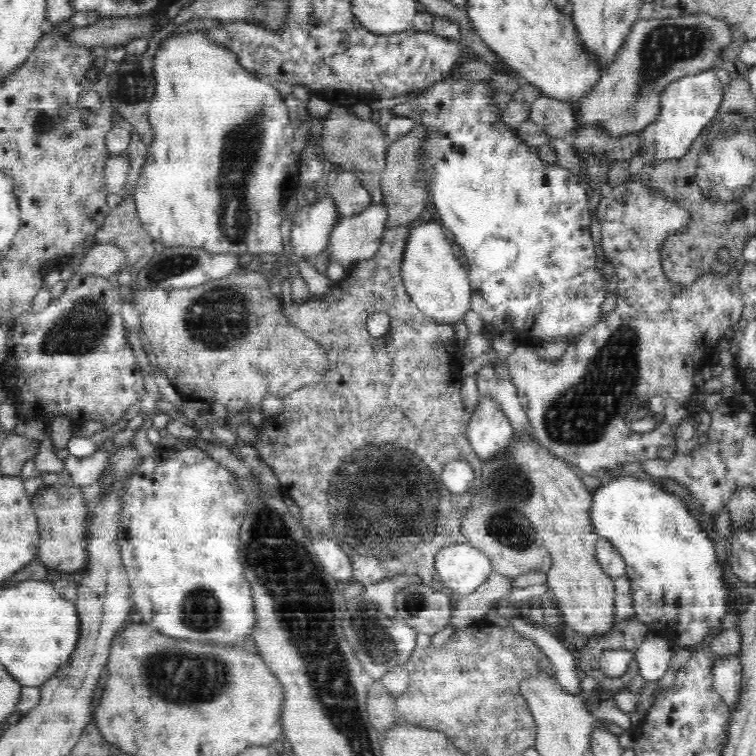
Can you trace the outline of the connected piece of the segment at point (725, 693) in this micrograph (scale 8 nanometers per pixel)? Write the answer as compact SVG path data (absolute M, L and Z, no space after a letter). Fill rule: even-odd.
M728 657L727 659L718 659L715 662L715 690L732 710L736 710L739 705L742 680L742 667L738 658Z

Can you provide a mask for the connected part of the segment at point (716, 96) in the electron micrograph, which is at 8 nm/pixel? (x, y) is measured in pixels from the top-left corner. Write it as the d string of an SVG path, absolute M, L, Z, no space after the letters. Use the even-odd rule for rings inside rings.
M714 68L702 69L700 72L684 76L669 84L663 94L659 119L646 131L638 134L641 141L639 156L642 157L644 164L658 166L658 164L682 160L691 150L692 144L702 136L704 130L718 114L724 100L724 87L726 87L725 84L718 79Z

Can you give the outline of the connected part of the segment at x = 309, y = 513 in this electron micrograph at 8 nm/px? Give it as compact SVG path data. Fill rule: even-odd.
M413 221L412 223L408 222L408 224L392 224L392 226L387 226L382 237L382 244L376 254L353 261L353 264L346 269L345 276L328 286L328 292L324 292L320 296L311 296L308 301L302 302L302 304L294 302L288 308L284 308L283 313L291 320L292 324L302 329L308 336L314 337L324 347L331 366L329 372L319 381L307 384L307 386L299 388L284 398L285 408L282 412L279 412L278 416L264 419L259 429L258 440L255 443L255 449L259 452L262 460L270 468L274 469L282 493L294 500L299 506L303 526L304 524L308 524L310 526L310 532L318 532L318 538L324 538L326 536L326 538L342 540L338 544L350 554L354 567L352 578L356 580L356 583L360 582L360 584L364 585L374 584L381 580L404 574L418 576L420 582L425 585L430 585L436 580L437 570L434 556L436 556L436 552L440 548L450 546L450 544L456 542L454 536L457 536L456 524L460 520L462 506L464 504L470 504L468 492L464 492L464 494L452 494L443 485L441 474L444 465L448 464L451 460L460 458L467 460L472 466L478 464L478 459L476 460L476 455L473 454L472 447L469 446L466 433L468 423L471 422L473 414L466 410L463 403L461 386L464 375L460 370L460 356L463 351L457 345L453 326L440 327L422 313L418 305L408 294L407 288L403 283L403 278L401 277L404 253L407 250L411 232L416 225ZM376 313L386 313L390 317L390 328L382 336L372 336L368 330L369 316ZM408 498L410 500L414 498L418 502L404 504Z

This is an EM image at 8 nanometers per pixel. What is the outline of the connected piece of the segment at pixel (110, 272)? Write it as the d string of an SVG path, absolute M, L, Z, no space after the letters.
M114 243L92 247L83 260L80 272L112 278L128 264L125 252Z

